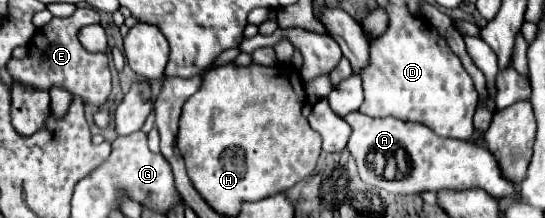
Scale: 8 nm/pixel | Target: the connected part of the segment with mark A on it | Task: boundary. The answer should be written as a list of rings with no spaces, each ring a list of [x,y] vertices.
[[[351,112],[345,116],[345,120],[351,124],[353,134],[349,138],[349,152],[357,162],[359,176],[365,184],[383,188],[391,194],[421,194],[425,190],[439,192],[439,190],[467,190],[467,188],[483,188],[495,198],[517,198],[521,200],[521,194],[515,190],[515,184],[503,178],[499,164],[495,162],[493,154],[485,146],[477,146],[469,140],[453,140],[453,138],[441,138],[431,128],[399,118],[371,118],[361,112]]]

